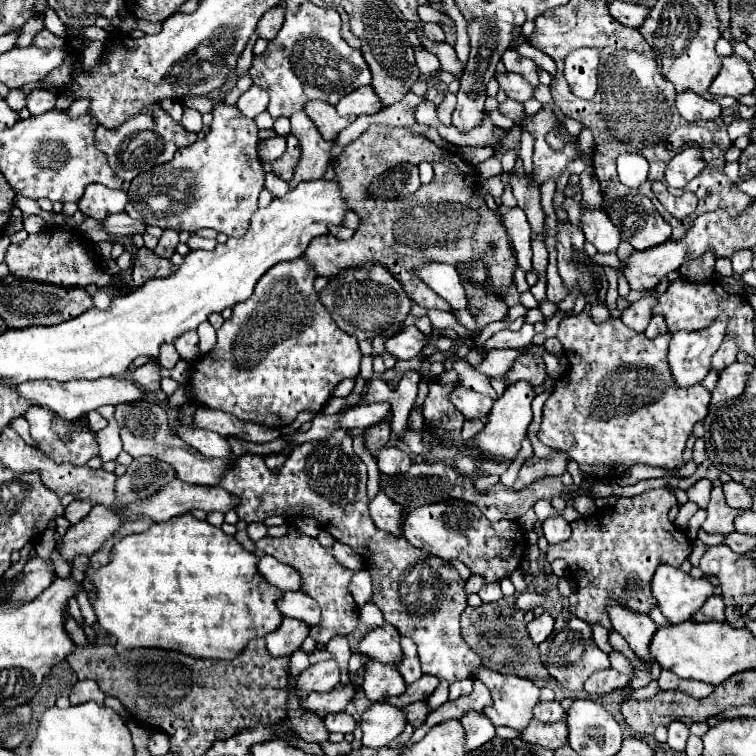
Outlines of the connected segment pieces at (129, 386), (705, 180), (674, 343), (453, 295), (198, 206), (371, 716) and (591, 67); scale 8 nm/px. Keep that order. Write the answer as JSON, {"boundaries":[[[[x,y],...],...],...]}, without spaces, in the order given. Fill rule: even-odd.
{"boundaries":[[[[100,377],[96,381],[26,381],[18,385],[18,391],[24,399],[34,401],[40,407],[46,407],[54,413],[58,413],[64,419],[76,421],[78,417],[82,417],[84,413],[98,409],[102,405],[118,405],[118,403],[134,403],[134,401],[142,401],[146,397],[144,391],[140,391],[140,387],[136,387],[136,383],[128,381],[128,379],[120,379],[120,377]]],[[[708,166],[698,179],[686,185],[686,191],[692,191],[698,195],[698,206],[696,213],[714,211],[716,207],[728,209],[730,215],[738,215],[746,209],[748,203],[754,199],[746,193],[742,193],[718,167]]],[[[720,313],[716,321],[700,331],[678,331],[672,335],[668,363],[678,387],[700,383],[708,371],[714,351],[722,345],[726,335],[726,315]]],[[[424,263],[416,269],[416,277],[424,281],[434,293],[444,297],[452,309],[468,309],[468,297],[464,295],[464,287],[456,275],[454,265]]],[[[216,103],[212,113],[212,129],[204,139],[178,151],[172,161],[140,173],[130,183],[130,205],[124,211],[132,219],[188,233],[204,227],[228,237],[242,237],[246,233],[250,217],[258,209],[258,193],[264,189],[264,169],[256,155],[260,143],[258,127],[238,107],[226,103]]],[[[374,703],[364,711],[360,719],[362,727],[362,745],[364,747],[384,747],[392,739],[396,739],[406,727],[406,715],[402,709],[392,707],[388,703]]],[[[578,49],[566,55],[564,59],[564,77],[580,99],[592,99],[598,89],[598,51],[596,49]]]]}

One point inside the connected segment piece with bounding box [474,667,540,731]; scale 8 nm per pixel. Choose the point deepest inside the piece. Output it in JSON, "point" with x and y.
{"point":[514,698]}

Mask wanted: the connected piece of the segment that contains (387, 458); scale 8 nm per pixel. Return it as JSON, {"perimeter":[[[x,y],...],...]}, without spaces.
{"perimeter":[[[386,447],[378,451],[378,467],[382,473],[394,475],[394,473],[404,473],[408,471],[408,467],[414,463],[414,459],[410,457],[410,453],[398,449],[398,447]]]}

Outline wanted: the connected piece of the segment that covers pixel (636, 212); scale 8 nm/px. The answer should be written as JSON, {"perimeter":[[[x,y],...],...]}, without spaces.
{"perimeter":[[[628,193],[608,205],[606,213],[620,231],[620,237],[638,251],[656,247],[670,239],[670,225],[646,195]]]}

